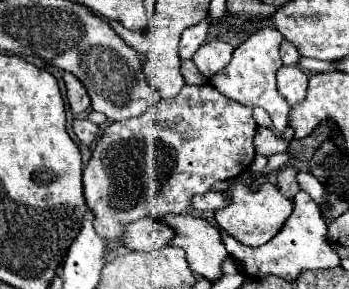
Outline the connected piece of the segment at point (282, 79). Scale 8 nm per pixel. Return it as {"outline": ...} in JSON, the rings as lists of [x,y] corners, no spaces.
{"outline":[[[281,66],[277,70],[277,88],[287,98],[289,106],[295,106],[305,98],[309,76],[299,66]]]}

